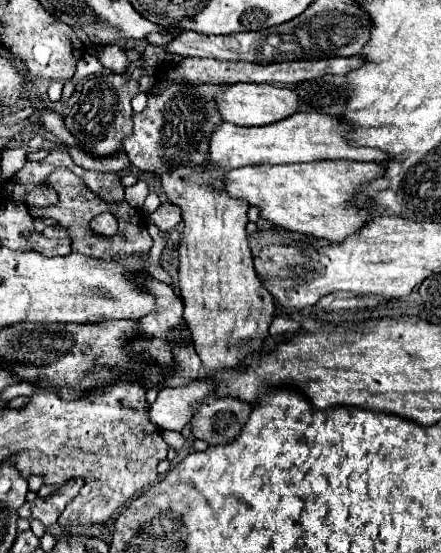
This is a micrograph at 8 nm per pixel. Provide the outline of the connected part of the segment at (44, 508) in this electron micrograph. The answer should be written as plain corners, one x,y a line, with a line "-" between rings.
72,478
70,482
66,482
60,492
48,496
48,498
36,498
34,502
24,502
24,506
18,510
20,518
26,520
40,520
46,528
56,524
58,516
62,514
62,510
66,508
66,504
78,496
78,490
82,488
82,478

